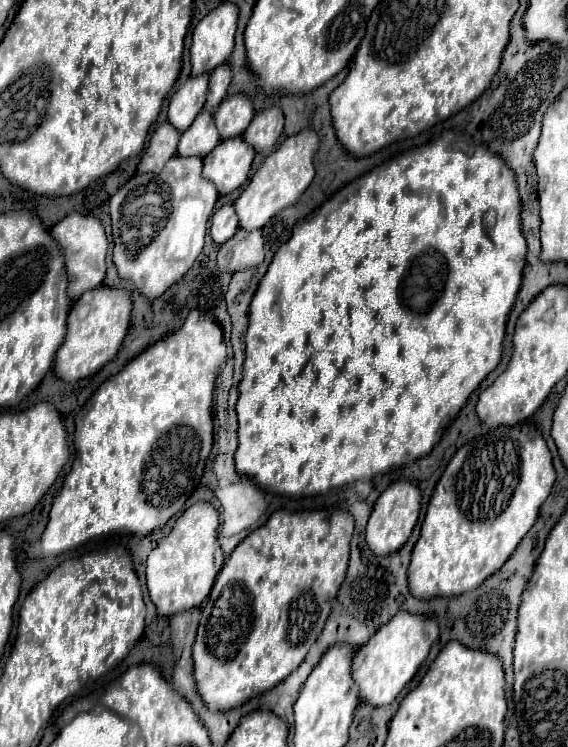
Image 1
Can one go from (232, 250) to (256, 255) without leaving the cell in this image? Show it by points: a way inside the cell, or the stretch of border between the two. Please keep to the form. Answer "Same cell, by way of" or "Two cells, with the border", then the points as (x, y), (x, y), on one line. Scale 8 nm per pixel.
Same cell, by way of (244, 248)

